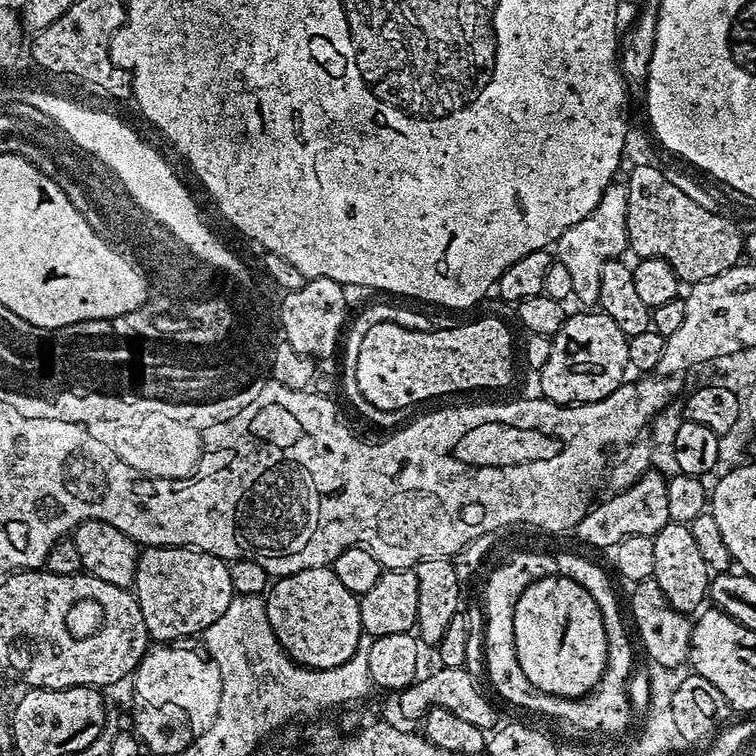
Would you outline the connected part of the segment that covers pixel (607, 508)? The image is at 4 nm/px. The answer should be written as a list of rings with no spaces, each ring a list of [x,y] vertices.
[[[649,468],[629,488],[613,491],[609,500],[601,504],[593,503],[588,513],[578,522],[574,535],[592,548],[615,549],[624,539],[634,535],[654,537],[664,526],[670,523],[668,514],[668,480],[655,468]]]

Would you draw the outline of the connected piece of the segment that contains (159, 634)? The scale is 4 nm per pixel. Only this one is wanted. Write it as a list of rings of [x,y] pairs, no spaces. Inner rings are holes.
[[[148,546],[143,549],[136,567],[134,595],[142,610],[142,622],[146,622],[149,637],[156,642],[176,642],[179,636],[199,637],[230,606],[233,598],[230,582],[229,561],[220,560],[214,554],[201,552],[198,548],[174,548],[171,546]]]

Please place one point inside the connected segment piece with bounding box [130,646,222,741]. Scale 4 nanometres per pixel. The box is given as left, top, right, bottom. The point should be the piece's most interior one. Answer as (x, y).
(191, 679)

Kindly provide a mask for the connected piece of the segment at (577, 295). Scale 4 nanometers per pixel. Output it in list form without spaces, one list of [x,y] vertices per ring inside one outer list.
[[[612,182],[608,185],[594,210],[582,218],[582,222],[574,222],[561,234],[554,245],[555,259],[566,266],[574,285],[572,291],[575,303],[580,306],[592,306],[599,301],[599,288],[602,286],[602,266],[606,262],[623,257],[629,251],[628,235],[626,234],[626,198],[627,183]]]

